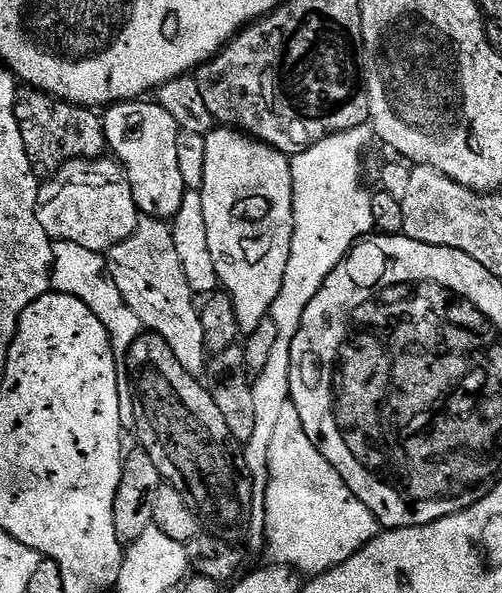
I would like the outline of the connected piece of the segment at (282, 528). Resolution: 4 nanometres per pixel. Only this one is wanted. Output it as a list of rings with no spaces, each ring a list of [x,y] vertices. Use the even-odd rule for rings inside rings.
[[[364,124],[355,130],[347,130],[346,132],[323,138],[315,146],[303,150],[289,161],[291,178],[293,179],[293,241],[291,242],[291,255],[287,258],[287,274],[283,278],[283,286],[279,290],[279,298],[275,298],[271,313],[275,326],[279,326],[279,338],[275,341],[275,347],[273,353],[271,353],[271,362],[267,362],[266,368],[262,372],[256,373],[253,380],[255,431],[251,433],[251,438],[243,446],[243,451],[245,461],[250,470],[265,468],[269,464],[269,485],[265,488],[265,548],[269,551],[269,560],[274,564],[287,564],[290,568],[295,568],[302,574],[320,574],[331,571],[335,566],[347,562],[347,558],[351,558],[351,554],[355,554],[363,546],[367,546],[367,542],[375,539],[379,531],[377,519],[371,514],[371,510],[367,510],[367,506],[363,506],[363,502],[359,502],[359,498],[355,498],[355,494],[347,486],[347,482],[343,482],[341,475],[333,469],[331,462],[327,462],[327,458],[323,458],[321,450],[313,445],[311,438],[307,438],[307,434],[303,430],[303,422],[299,422],[299,410],[295,410],[295,406],[289,399],[291,342],[295,342],[295,334],[299,334],[299,326],[303,322],[303,310],[307,310],[307,306],[311,306],[311,298],[315,298],[315,294],[319,294],[319,290],[323,286],[325,279],[331,274],[331,270],[335,270],[335,266],[339,266],[339,262],[353,249],[354,244],[359,240],[366,239],[374,231],[371,206],[369,205],[371,192],[370,189],[361,188],[361,155],[364,154],[365,147],[371,142],[374,143],[374,140],[372,127],[369,124]]]

